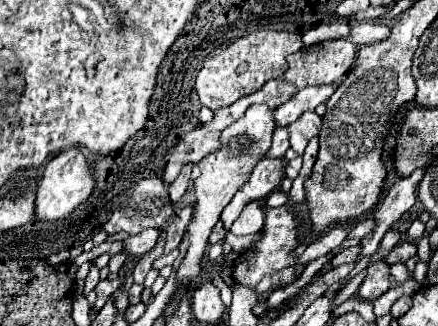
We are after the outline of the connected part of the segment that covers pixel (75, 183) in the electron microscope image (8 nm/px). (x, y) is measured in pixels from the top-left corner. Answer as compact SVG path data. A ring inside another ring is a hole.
M70 147L60 151L44 169L40 187L38 187L38 197L36 197L36 217L42 221L58 221L68 217L80 203L88 199L96 185L94 179L94 169L82 155L78 147Z

